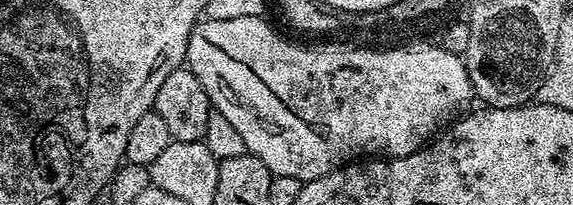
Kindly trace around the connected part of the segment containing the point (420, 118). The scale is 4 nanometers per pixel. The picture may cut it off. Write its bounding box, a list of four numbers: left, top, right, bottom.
[185,37,473,181]

